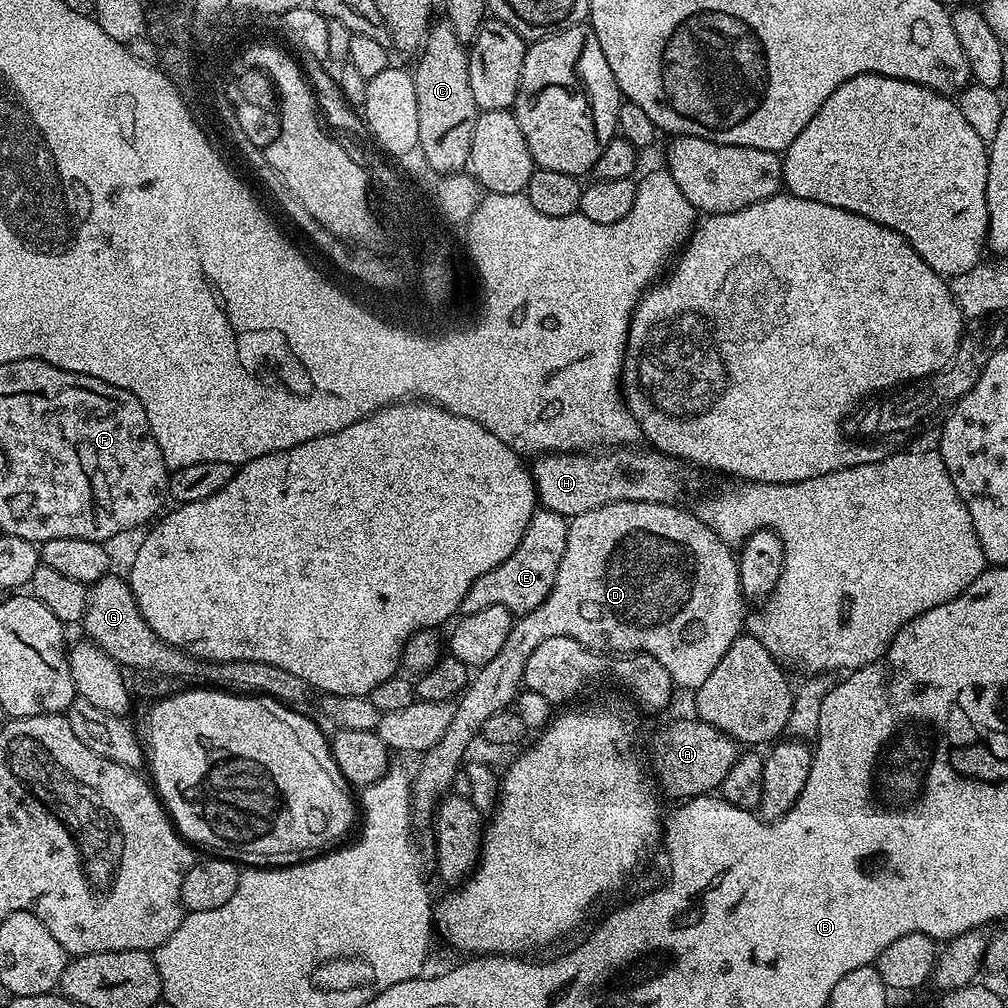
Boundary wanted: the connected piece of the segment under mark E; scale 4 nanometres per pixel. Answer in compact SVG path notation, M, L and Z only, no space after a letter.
M548 508L537 510L530 518L526 534L522 534L522 542L518 542L518 550L514 550L506 562L494 566L494 570L482 574L482 578L470 586L466 598L462 598L460 612L469 616L478 614L478 610L486 610L486 606L506 606L506 610L513 614L523 614L542 606L554 586L554 578L558 578L567 533L568 520L565 517L554 514Z

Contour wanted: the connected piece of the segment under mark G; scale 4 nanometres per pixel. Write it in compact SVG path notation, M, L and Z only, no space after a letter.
M109 574L102 577L97 584L91 585L88 594L88 605L86 614L82 621L83 635L92 643L98 645L114 663L120 665L121 669L131 670L132 672L153 672L163 676L180 676L186 681L191 681L192 676L205 676L208 680L213 680L217 689L233 694L259 694L261 696L270 696L281 704L289 706L300 706L300 703L310 695L310 689L302 678L297 678L295 674L290 674L290 670L278 670L278 666L270 666L266 662L226 662L218 664L205 662L199 656L192 656L188 652L176 648L173 644L168 644L150 630L146 618L142 618L142 610L138 610L138 602L132 593L132 587L128 585L127 579L123 575L115 576Z

